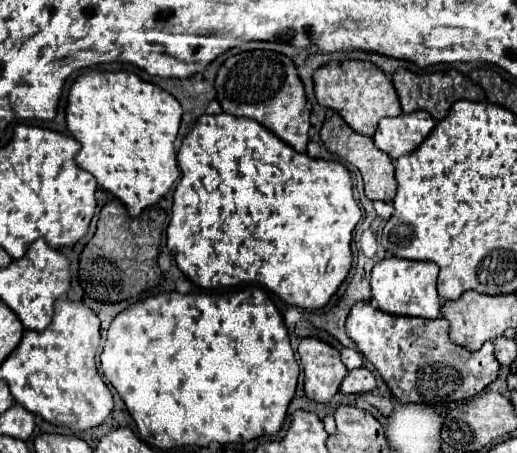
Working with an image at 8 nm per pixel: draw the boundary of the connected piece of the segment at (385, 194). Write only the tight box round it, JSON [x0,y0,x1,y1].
[320,113,398,201]

